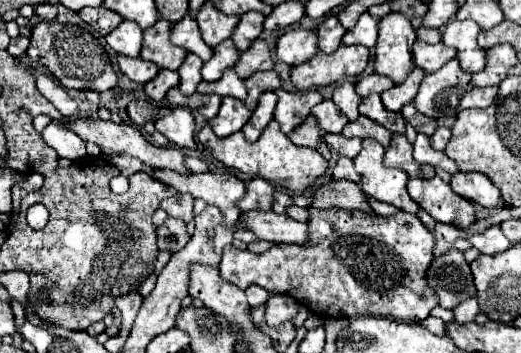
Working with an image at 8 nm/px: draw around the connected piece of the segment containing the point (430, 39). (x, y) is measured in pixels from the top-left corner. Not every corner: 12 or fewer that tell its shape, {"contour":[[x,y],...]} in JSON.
{"contour":[[412,18],[416,36],[428,44],[438,44],[440,30],[424,28],[422,18]]}

